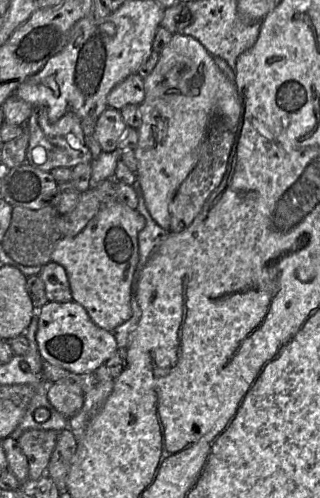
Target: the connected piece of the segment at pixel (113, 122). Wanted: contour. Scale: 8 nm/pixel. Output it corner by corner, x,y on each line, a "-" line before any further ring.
108,107
98,117
95,123
95,138
102,151
113,152
117,149
118,143
127,130
120,110

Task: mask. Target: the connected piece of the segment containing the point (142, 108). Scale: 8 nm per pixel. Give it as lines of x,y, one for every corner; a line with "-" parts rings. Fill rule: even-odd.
173,33
169,44
160,52
155,68
144,79
144,90
144,100
138,106
142,122
138,128
138,142
134,149
138,162
135,173
149,213
158,225
169,231
170,203
181,183
197,164
201,144
210,127
215,121
221,121
228,129
236,131
242,102
235,82
230,81
219,69
206,48
197,39
181,33

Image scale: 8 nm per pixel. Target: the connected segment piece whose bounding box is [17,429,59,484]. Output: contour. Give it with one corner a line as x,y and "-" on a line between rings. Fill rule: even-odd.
30,429
17,440
29,464
29,482
37,482
47,473
51,455
57,443
56,430

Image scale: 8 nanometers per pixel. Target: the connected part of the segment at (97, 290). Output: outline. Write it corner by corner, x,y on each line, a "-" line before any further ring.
118,200
102,204
98,213
79,234
74,237
62,237
51,255
51,261
60,264
66,270
72,300
82,305
94,324
100,328
112,332
132,315
132,281
139,261
138,234
145,224
146,220
138,210

